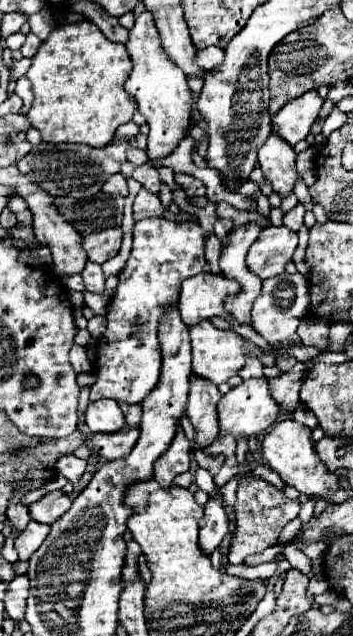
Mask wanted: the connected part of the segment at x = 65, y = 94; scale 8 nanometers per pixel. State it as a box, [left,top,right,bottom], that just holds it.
[26,20,138,146]

